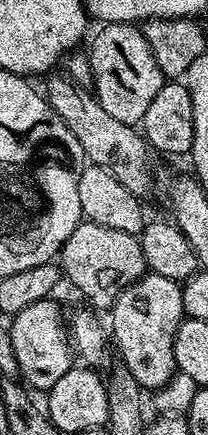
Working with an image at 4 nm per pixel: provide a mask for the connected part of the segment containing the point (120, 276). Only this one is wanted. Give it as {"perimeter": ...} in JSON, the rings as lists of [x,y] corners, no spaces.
{"perimeter":[[[81,221],[74,233],[70,233],[64,248],[60,250],[58,263],[63,278],[67,282],[69,279],[93,303],[93,308],[112,308],[120,294],[146,274],[142,245],[137,236],[122,233],[122,229],[106,229],[106,225],[87,221]]]}

